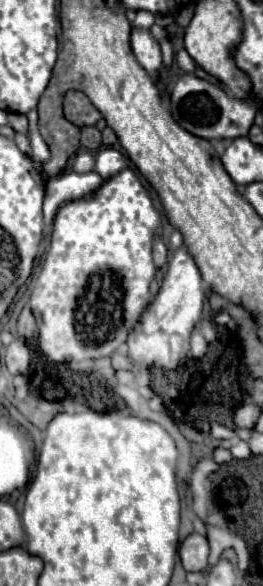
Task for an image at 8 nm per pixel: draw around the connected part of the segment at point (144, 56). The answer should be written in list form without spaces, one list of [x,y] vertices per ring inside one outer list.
[[[133,28],[131,46],[133,46],[133,52],[137,56],[137,62],[147,70],[147,74],[151,78],[157,78],[159,70],[161,70],[161,48],[159,48],[159,42],[151,34]]]

